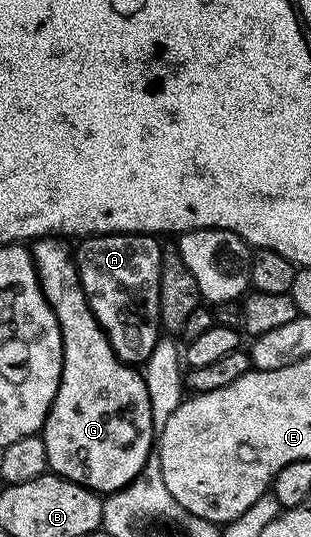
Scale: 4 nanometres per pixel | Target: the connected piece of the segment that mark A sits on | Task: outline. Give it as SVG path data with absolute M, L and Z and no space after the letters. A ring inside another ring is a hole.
M91 234L75 246L77 271L83 292L95 320L109 337L111 348L121 362L144 364L151 356L157 339L163 334L159 316L159 276L161 275L162 243L152 234Z

